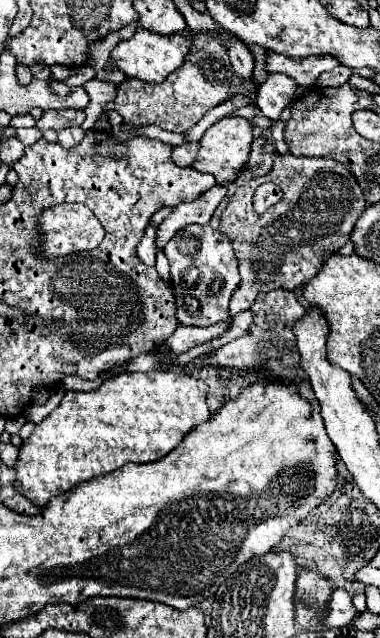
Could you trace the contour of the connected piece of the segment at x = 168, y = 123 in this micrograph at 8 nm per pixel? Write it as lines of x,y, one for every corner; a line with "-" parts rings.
184,31
184,35
192,37
192,49
188,53
188,59
180,69
168,75
168,79
160,85
144,83
140,79
126,79
118,85
118,95
114,99
116,111
122,115
124,123
130,127
146,127
146,125
158,125
164,131
184,133
190,127
194,127
206,111
214,109
216,105
222,105
224,101
230,101
236,95
248,95
256,97
256,83
262,83
268,73
264,71
264,55
266,49
262,47
250,47
252,55
258,59
254,79
242,81
230,65
230,59
226,55
226,49
222,43
218,43
218,35
204,35
204,33
190,33

